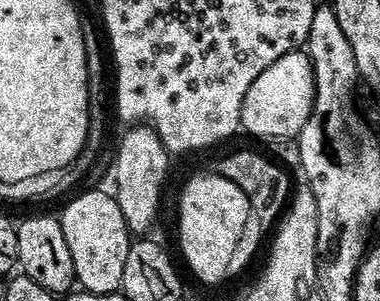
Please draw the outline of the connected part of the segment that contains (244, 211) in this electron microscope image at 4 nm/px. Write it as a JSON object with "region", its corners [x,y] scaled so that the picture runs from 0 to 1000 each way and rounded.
{"region":[[[576,568],[558,575],[516,575],[474,628],[474,841],[495,877],[495,894],[537,947],[568,947],[600,907],[611,864],[621,854],[621,827],[634,824],[637,754],[647,754],[647,728],[658,714],[658,674],[626,621],[605,595],[595,595]]]}

